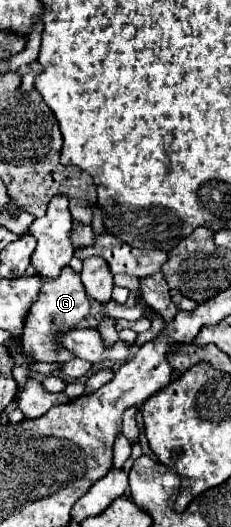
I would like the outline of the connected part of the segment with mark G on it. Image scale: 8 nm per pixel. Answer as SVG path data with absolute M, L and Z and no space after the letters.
M63 267L59 277L55 279L43 279L43 277L39 279L41 279L41 291L39 299L27 313L23 331L23 349L29 355L35 355L37 361L49 361L49 363L71 361L75 359L75 355L71 355L71 351L67 351L63 343L59 343L59 339L63 337L65 331L75 329L85 321L85 317L89 315L89 297L79 279L79 273L75 273L71 267Z

